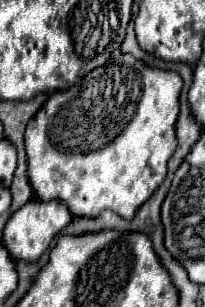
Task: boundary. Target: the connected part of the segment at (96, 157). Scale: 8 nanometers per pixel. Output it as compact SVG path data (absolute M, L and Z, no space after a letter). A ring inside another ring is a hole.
M119 53L113 55L105 65L93 69L91 73L87 73L75 87L65 89L65 91L57 91L53 93L45 105L35 113L33 121L29 121L29 127L25 131L25 149L27 149L27 173L29 173L29 181L37 193L39 199L43 201L51 201L51 199L61 199L67 203L69 211L77 217L97 217L103 209L109 209L125 219L131 219L135 215L135 211L153 195L153 191L163 183L165 175L167 175L167 161L169 157L175 153L177 147L177 137L175 137L175 123L179 117L179 93L181 93L183 81L179 77L179 73L175 71L161 71L155 67L145 65L143 61L135 59L131 53Z

